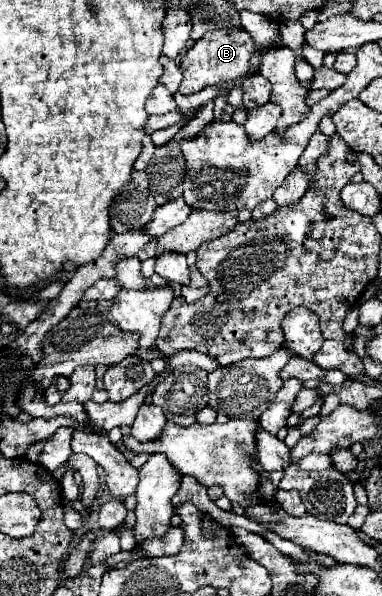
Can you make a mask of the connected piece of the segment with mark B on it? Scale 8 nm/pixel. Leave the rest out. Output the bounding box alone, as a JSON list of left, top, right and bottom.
[180,27,272,95]

